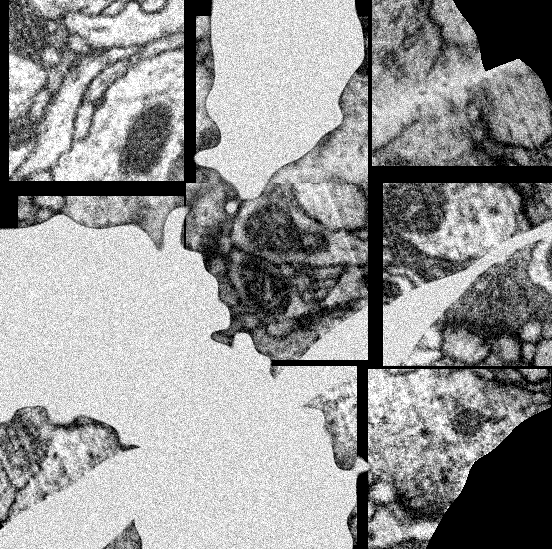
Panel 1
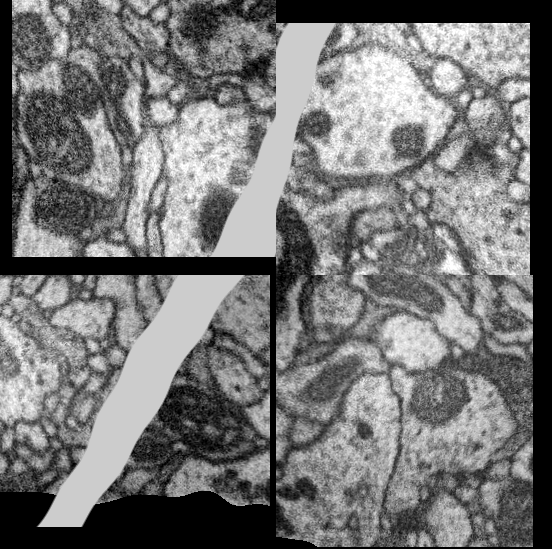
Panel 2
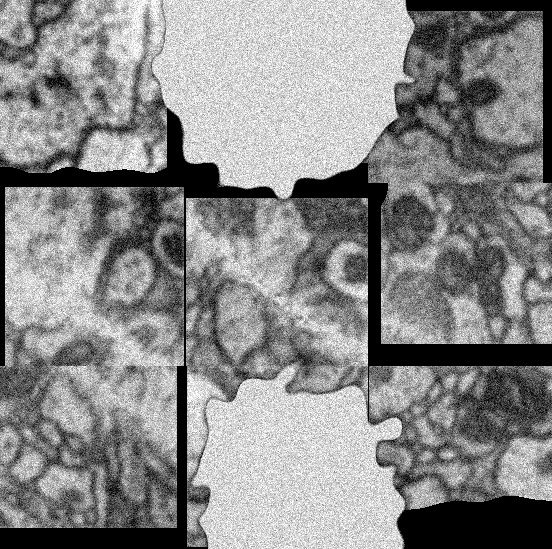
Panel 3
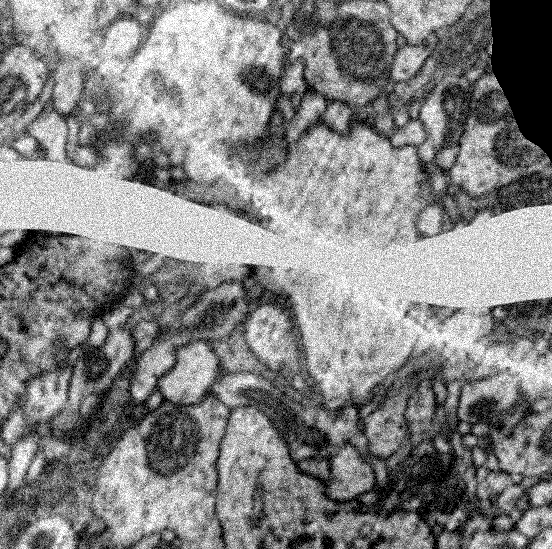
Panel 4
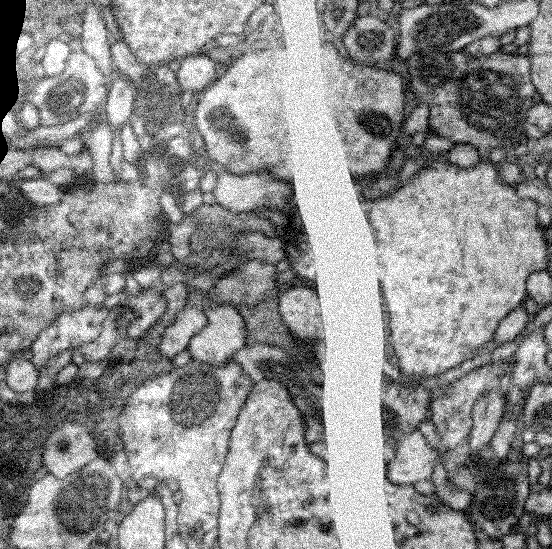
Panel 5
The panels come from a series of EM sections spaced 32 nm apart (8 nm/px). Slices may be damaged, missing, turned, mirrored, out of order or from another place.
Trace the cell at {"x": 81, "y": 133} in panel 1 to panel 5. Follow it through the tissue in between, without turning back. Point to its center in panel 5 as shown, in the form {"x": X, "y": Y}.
{"x": 541, "y": 285}

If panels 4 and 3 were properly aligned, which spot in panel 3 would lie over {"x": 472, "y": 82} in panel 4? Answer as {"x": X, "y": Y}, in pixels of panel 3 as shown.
{"x": 472, "y": 242}

